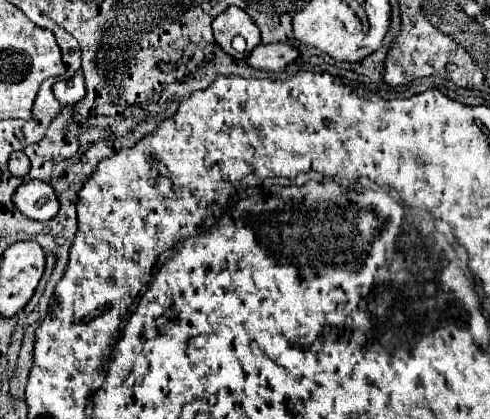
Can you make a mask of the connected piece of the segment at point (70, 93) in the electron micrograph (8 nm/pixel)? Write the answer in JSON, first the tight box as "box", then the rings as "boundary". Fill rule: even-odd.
{"box":[52,75,86,105],"boundary":[[[74,75],[70,81],[58,81],[52,87],[56,99],[60,101],[60,105],[74,105],[80,99],[84,99],[86,89],[84,89],[84,79],[80,75]]]}

